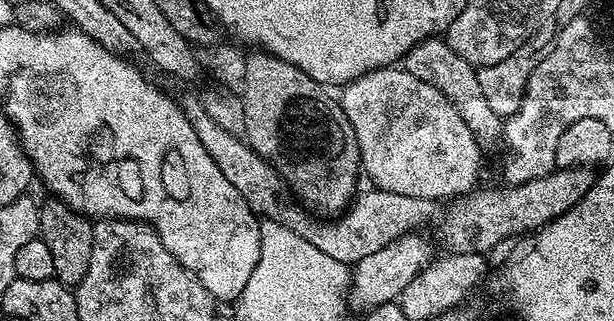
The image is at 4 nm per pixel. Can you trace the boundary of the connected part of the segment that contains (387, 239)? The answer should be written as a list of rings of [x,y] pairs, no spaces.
[[[198,96],[184,100],[182,106],[205,151],[209,151],[213,163],[221,167],[221,175],[225,175],[225,179],[229,179],[229,183],[233,183],[233,187],[241,191],[241,199],[245,199],[252,211],[289,227],[289,231],[301,235],[301,239],[309,239],[313,247],[318,247],[325,251],[325,255],[330,255],[348,267],[365,259],[365,255],[373,255],[373,251],[381,251],[381,247],[389,247],[389,243],[397,238],[418,230],[418,225],[433,220],[439,209],[440,202],[435,199],[393,195],[393,191],[371,187],[368,188],[368,193],[360,192],[334,219],[320,219],[293,199],[277,170],[265,163],[265,159],[257,155],[257,151],[250,149],[242,136],[225,131],[217,123],[213,123],[213,119],[209,119]]]

